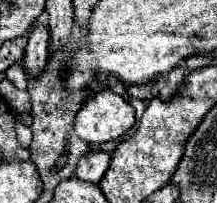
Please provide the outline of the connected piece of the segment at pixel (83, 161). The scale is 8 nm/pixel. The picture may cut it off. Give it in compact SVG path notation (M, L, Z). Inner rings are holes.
M103 150L87 152L87 156L79 158L77 178L85 180L85 182L91 182L91 184L99 184L103 174L109 168L109 160L111 160L111 156L107 152L103 152Z

